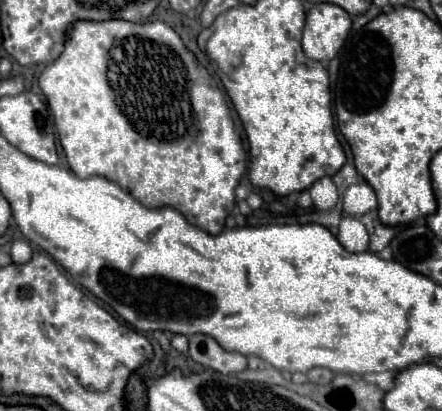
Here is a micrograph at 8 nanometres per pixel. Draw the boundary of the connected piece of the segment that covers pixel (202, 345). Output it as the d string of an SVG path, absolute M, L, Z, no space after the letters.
M195 334L189 338L189 356L201 366L209 366L221 374L237 374L247 368L247 358L243 354L223 350L205 334Z

